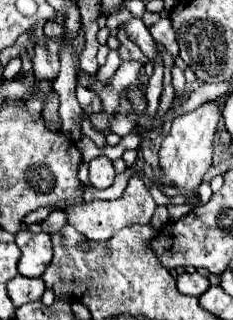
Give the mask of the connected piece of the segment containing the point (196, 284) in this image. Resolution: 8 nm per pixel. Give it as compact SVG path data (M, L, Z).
M181 273L181 275L177 275L177 289L183 295L199 297L201 293L207 291L207 287L209 287L207 277L203 277L199 273Z

